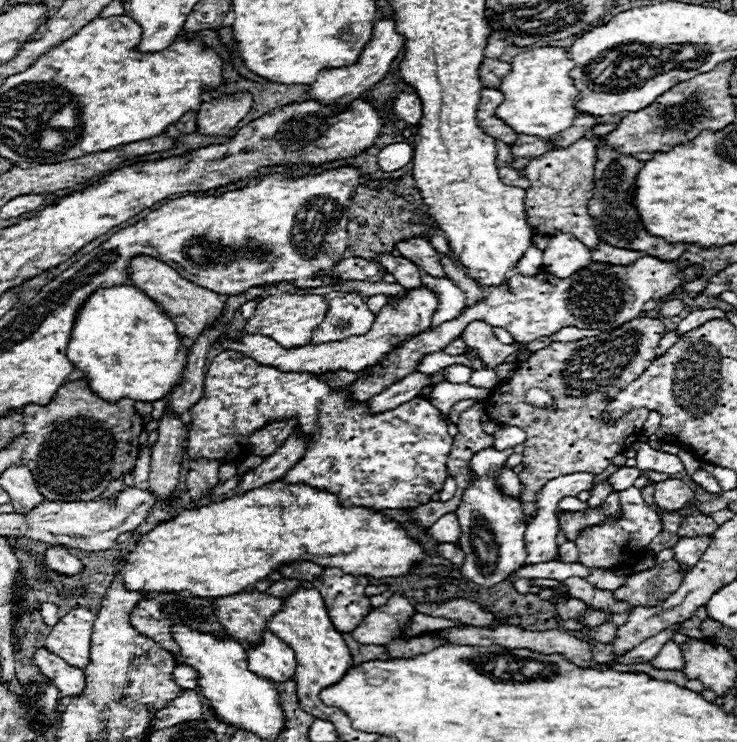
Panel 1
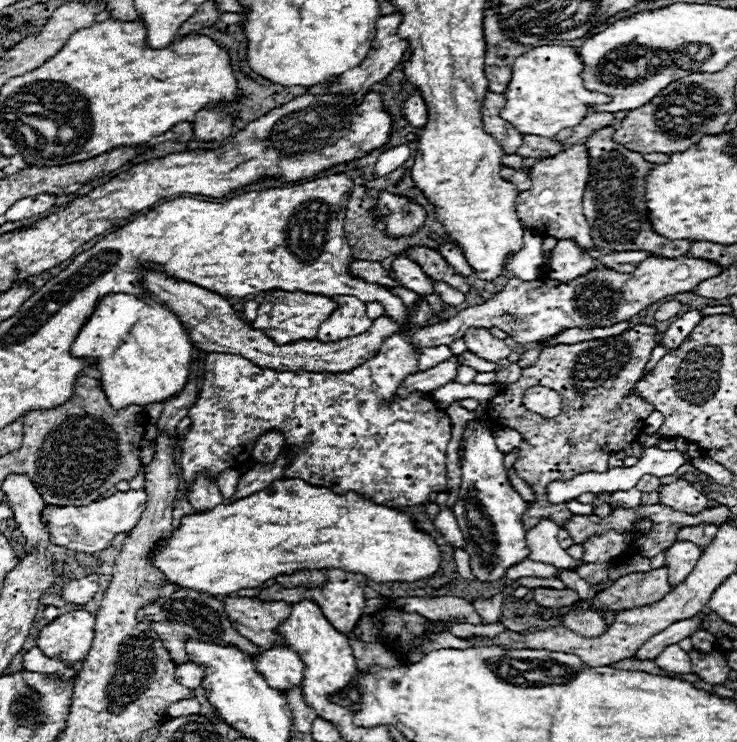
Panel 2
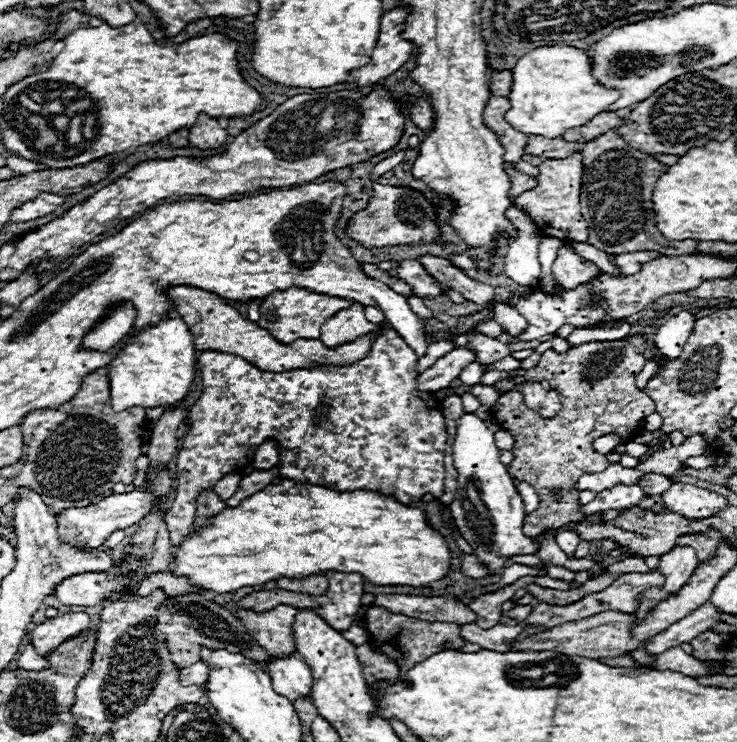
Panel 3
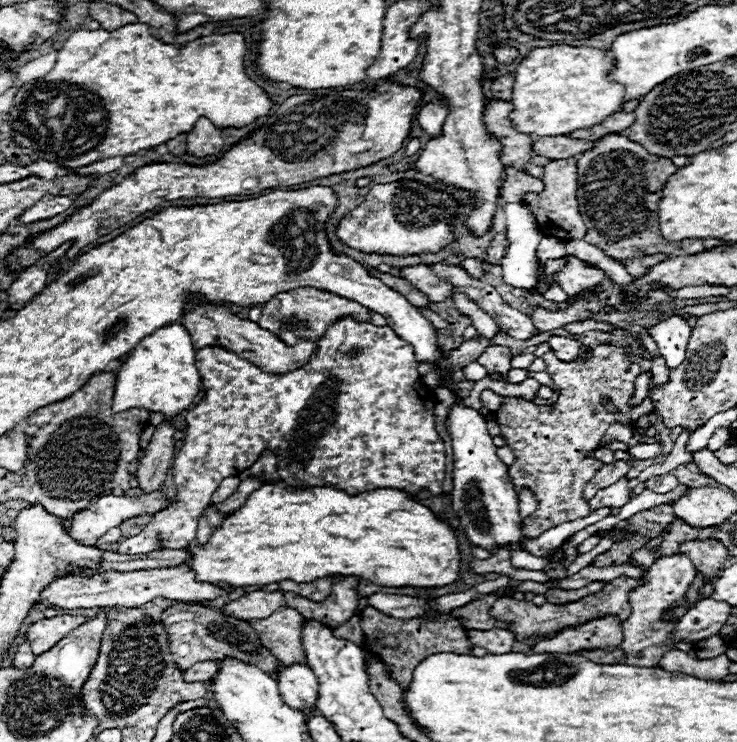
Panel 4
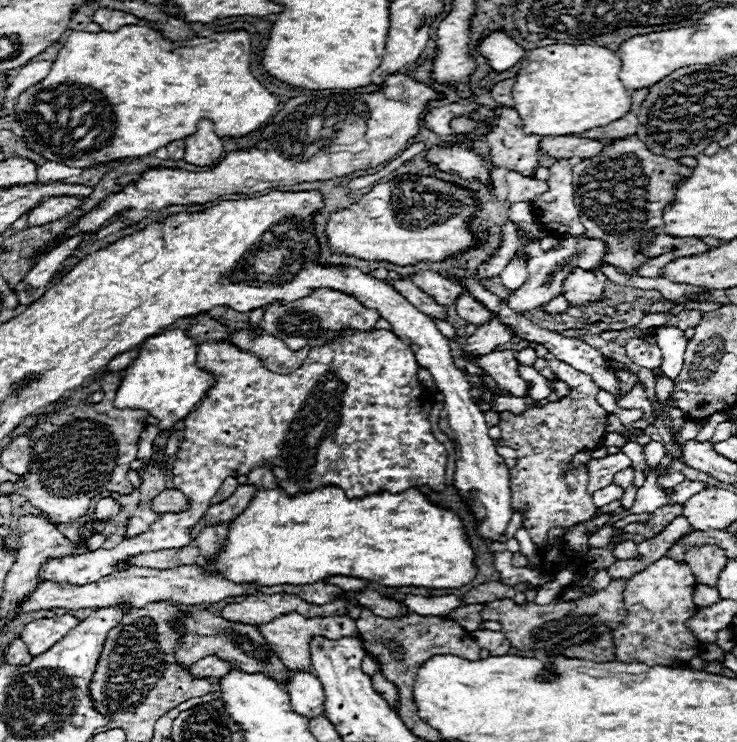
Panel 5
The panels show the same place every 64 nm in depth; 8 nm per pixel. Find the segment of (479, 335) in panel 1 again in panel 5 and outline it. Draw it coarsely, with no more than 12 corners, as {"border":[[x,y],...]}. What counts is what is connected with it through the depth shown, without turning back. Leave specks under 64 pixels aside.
{"border":[[512,350],[480,356],[480,368],[512,396],[526,398]]}

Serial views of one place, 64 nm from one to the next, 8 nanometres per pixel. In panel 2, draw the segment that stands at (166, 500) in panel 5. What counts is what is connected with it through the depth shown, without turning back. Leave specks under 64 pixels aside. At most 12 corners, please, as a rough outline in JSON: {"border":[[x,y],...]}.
{"border":[[144,490],[88,506],[48,506],[50,538],[98,552],[130,532],[146,508]]}

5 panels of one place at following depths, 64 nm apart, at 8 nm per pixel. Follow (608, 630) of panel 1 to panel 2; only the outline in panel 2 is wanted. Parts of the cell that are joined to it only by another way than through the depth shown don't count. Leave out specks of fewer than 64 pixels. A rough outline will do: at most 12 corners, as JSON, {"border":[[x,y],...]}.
{"border":[[577,609],[562,622],[588,637],[606,630],[600,614]]}

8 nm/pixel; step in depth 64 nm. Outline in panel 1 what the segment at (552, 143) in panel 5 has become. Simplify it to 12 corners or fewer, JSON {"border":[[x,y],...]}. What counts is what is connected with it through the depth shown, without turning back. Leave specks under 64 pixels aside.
{"border":[[518,136],[516,158],[538,158],[556,150],[544,138]]}

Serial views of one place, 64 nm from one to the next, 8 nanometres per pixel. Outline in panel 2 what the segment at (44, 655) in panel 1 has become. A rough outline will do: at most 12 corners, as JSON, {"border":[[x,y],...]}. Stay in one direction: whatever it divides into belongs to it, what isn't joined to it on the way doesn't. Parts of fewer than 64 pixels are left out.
{"border":[[40,648],[24,654],[24,670],[70,678],[74,670],[48,658]]}

